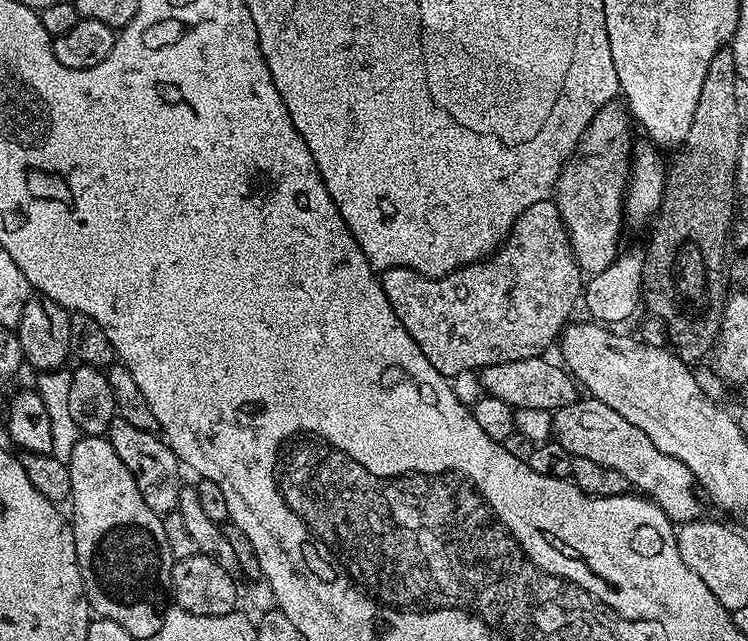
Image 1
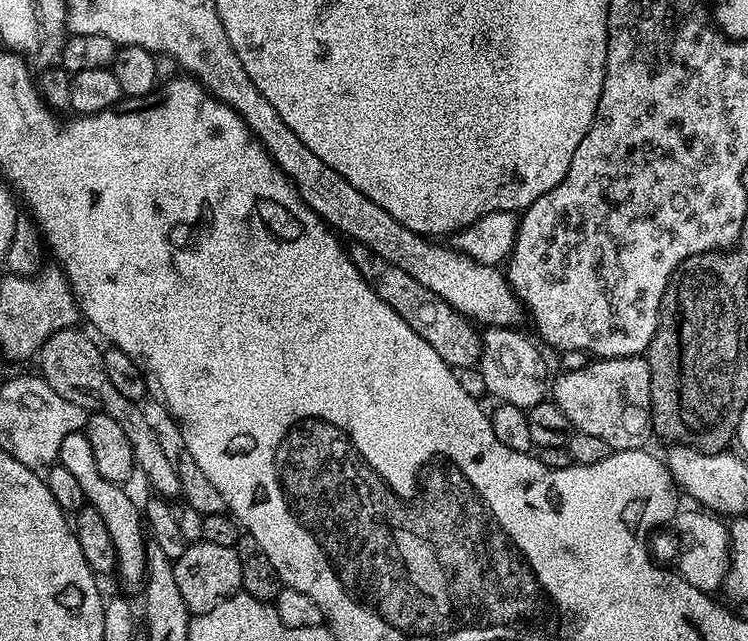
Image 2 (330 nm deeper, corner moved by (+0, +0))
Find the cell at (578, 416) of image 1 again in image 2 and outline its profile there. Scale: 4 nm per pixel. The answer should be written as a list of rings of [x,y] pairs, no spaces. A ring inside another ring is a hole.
[[[516,328],[483,329],[478,367],[487,395],[491,398],[493,396],[493,401],[527,410],[538,406],[538,402],[546,398],[550,388],[548,364],[540,353],[541,345],[531,335],[529,336],[523,336]]]

